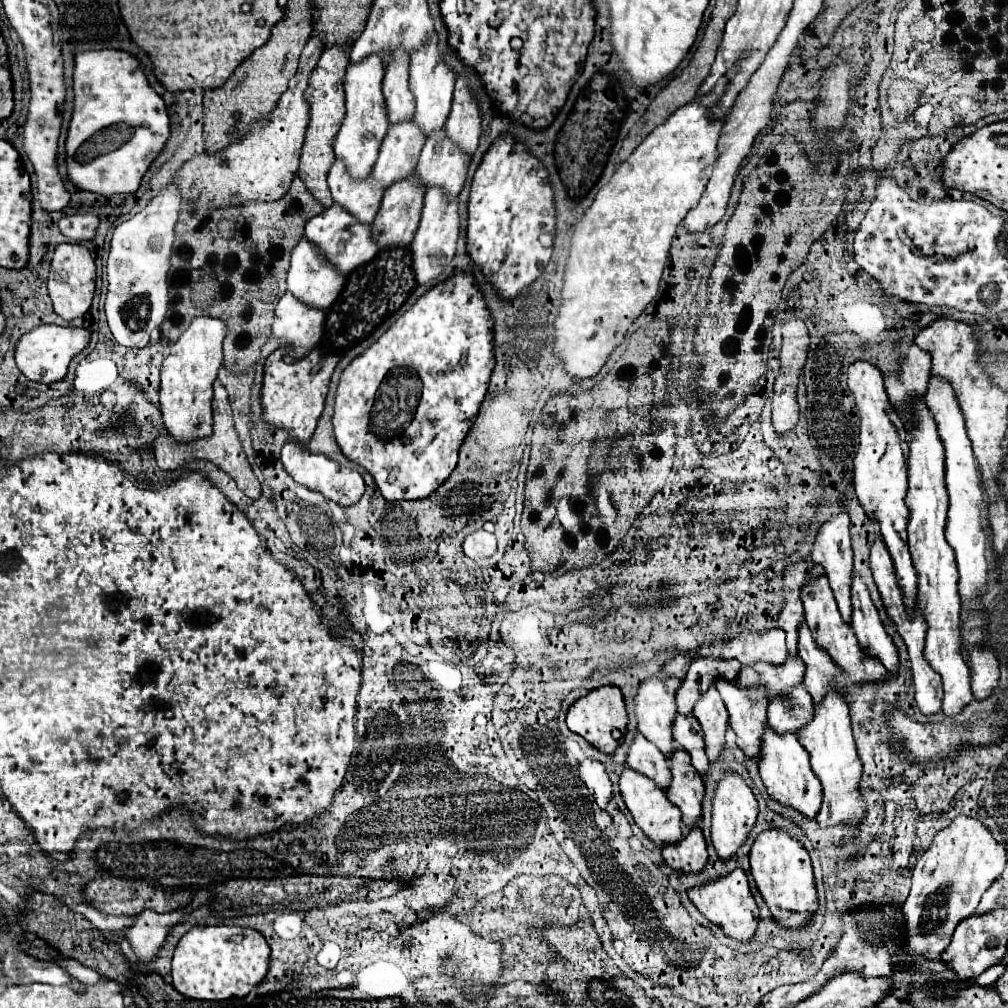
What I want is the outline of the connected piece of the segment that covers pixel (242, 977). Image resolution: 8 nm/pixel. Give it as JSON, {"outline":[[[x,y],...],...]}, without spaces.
{"outline":[[[193,926],[177,944],[171,978],[177,992],[195,1000],[243,998],[267,974],[269,946],[253,928],[243,926]]]}

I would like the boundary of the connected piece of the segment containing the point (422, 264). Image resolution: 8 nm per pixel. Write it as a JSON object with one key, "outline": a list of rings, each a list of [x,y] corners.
{"outline":[[[433,188],[425,194],[423,202],[423,214],[419,228],[415,232],[413,242],[409,244],[411,254],[411,268],[415,272],[417,284],[427,284],[443,274],[443,270],[449,266],[449,262],[455,256],[455,242],[459,234],[459,214],[457,214],[457,200],[447,204],[443,202],[443,192],[439,188]]]}

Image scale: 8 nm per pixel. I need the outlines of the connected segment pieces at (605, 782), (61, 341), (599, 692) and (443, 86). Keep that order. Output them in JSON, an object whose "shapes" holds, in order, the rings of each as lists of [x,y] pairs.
{"shapes":[[[[591,758],[581,760],[579,762],[579,778],[589,788],[589,792],[595,798],[595,802],[601,808],[605,808],[609,798],[611,798],[611,794],[613,794],[613,788],[611,788],[611,780],[609,780],[603,764],[599,760],[591,760]]],[[[41,324],[19,338],[19,342],[15,346],[15,362],[27,378],[31,378],[35,382],[51,384],[51,382],[65,378],[71,358],[75,354],[79,354],[87,346],[87,342],[89,342],[89,332],[85,328]]],[[[599,686],[591,690],[587,696],[573,702],[567,710],[567,728],[583,736],[587,742],[591,742],[605,754],[611,754],[617,748],[619,740],[625,734],[625,726],[627,726],[627,714],[623,706],[623,694],[617,686]]],[[[431,36],[427,46],[411,56],[409,66],[409,88],[415,96],[415,114],[413,124],[421,128],[425,138],[429,138],[435,130],[441,130],[447,122],[447,114],[451,112],[451,100],[453,100],[453,84],[455,76],[453,72],[443,64],[441,54],[437,50],[437,36]]]]}

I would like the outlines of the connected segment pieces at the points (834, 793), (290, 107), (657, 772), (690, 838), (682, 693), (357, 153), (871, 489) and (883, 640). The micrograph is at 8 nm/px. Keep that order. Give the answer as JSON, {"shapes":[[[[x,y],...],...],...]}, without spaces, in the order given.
{"shapes":[[[[831,686],[819,704],[813,704],[811,720],[797,730],[799,742],[811,756],[811,770],[823,784],[823,804],[817,814],[821,826],[831,826],[839,822],[857,824],[863,818],[865,802],[859,796],[861,780],[861,760],[855,750],[851,724],[849,724],[849,704],[841,690]]],[[[313,34],[301,52],[299,70],[289,80],[289,88],[279,96],[275,110],[267,118],[253,122],[251,130],[243,140],[239,140],[239,144],[231,144],[215,154],[197,154],[179,168],[175,180],[183,202],[197,200],[219,208],[227,204],[243,204],[247,200],[277,200],[289,190],[289,184],[299,168],[299,152],[309,122],[309,108],[303,94],[307,78],[311,76],[311,70],[315,70],[323,48],[323,40]]],[[[637,734],[633,744],[629,746],[627,766],[631,766],[633,770],[637,770],[649,778],[653,778],[659,784],[659,788],[663,788],[663,790],[669,786],[671,774],[669,774],[667,758],[661,754],[661,750],[655,744],[651,744],[641,734]]],[[[693,826],[687,832],[687,836],[683,836],[679,842],[663,846],[661,852],[663,852],[663,860],[671,868],[685,870],[685,872],[701,870],[709,858],[707,846],[703,840],[703,832],[699,826]]],[[[695,658],[675,694],[679,714],[691,714],[693,704],[697,698],[707,690],[707,686],[715,680],[715,676],[723,678],[737,678],[741,664],[737,660],[723,660],[723,658]]],[[[369,56],[359,64],[349,64],[345,74],[345,96],[347,96],[347,114],[343,118],[343,124],[335,136],[333,150],[335,158],[341,160],[353,180],[363,180],[369,176],[379,146],[387,134],[387,114],[385,114],[385,102],[381,94],[381,80],[383,80],[383,64],[377,56]]],[[[855,360],[847,372],[847,386],[855,396],[855,408],[859,412],[859,440],[861,440],[859,450],[853,458],[853,486],[865,512],[879,520],[879,526],[881,526],[879,532],[893,558],[897,580],[905,596],[905,604],[911,608],[915,604],[917,574],[907,550],[909,510],[903,502],[907,492],[907,468],[905,468],[907,454],[909,454],[907,432],[895,408],[891,406],[887,392],[883,390],[881,372],[873,364],[865,360]]],[[[853,574],[851,582],[851,606],[851,626],[855,630],[859,644],[863,646],[863,650],[867,650],[867,654],[879,658],[887,672],[895,674],[899,664],[897,648],[879,618],[879,612],[869,596],[867,586],[857,574]]]]}

